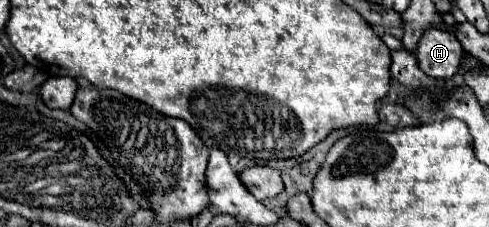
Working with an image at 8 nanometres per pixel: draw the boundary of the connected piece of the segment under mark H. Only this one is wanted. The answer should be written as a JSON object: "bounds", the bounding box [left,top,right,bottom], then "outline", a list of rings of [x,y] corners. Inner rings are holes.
{"bounds":[416,28,464,80],"outline":[[[428,28],[416,50],[420,70],[436,80],[450,80],[458,74],[462,54],[464,50],[460,48],[460,42],[450,32],[438,28]]]}

